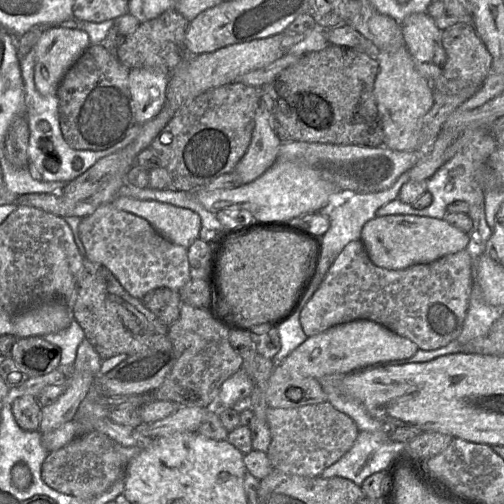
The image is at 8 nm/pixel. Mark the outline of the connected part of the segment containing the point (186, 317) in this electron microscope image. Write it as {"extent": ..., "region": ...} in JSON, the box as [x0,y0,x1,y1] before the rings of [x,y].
{"extent":[145,304,243,408],"region":[[[181,304],[180,316],[178,320],[169,327],[169,333],[168,333],[168,337],[173,345],[173,352],[175,358],[174,365],[172,367],[170,374],[167,376],[163,384],[157,389],[153,390],[152,392],[147,393],[151,394],[153,398],[149,399],[148,402],[145,403],[145,405],[151,403],[152,401],[171,401],[179,404],[180,406],[196,406],[196,407],[212,408],[215,404],[216,397],[220,391],[222,384],[232,375],[234,375],[239,369],[241,369],[243,364],[242,355],[239,355],[232,348],[229,341],[228,333],[229,333],[228,328],[223,322],[223,320],[220,318],[218,313],[212,313],[210,310],[193,307],[187,304]]]}

